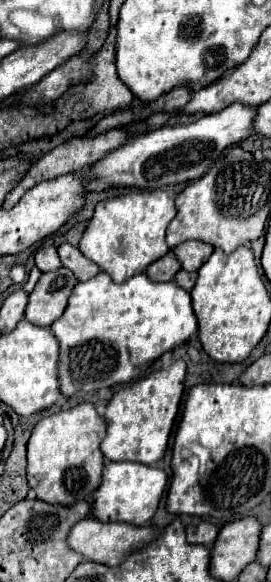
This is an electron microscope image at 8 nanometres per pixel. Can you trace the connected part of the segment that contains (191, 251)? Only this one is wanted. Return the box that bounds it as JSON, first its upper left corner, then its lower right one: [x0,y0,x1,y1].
[171,240,213,272]

